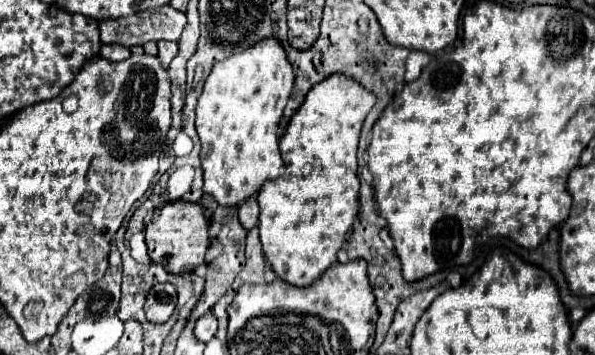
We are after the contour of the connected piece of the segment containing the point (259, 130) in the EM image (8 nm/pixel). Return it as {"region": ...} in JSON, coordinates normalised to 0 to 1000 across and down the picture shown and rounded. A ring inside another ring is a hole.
{"region":[[[447,107],[427,124],[410,152],[393,152],[373,175],[366,175],[346,237],[343,259],[333,276],[329,299],[329,372],[339,400],[339,485],[343,485],[343,541],[360,552],[370,580],[403,580],[417,558],[424,558],[447,507],[467,501],[481,485],[467,423],[467,349],[491,259],[494,203],[481,163],[474,124],[464,107]]]}

